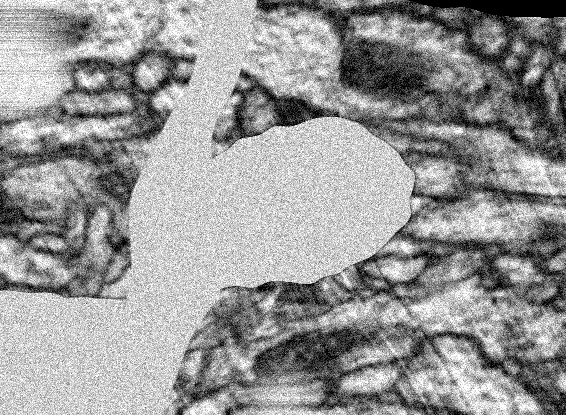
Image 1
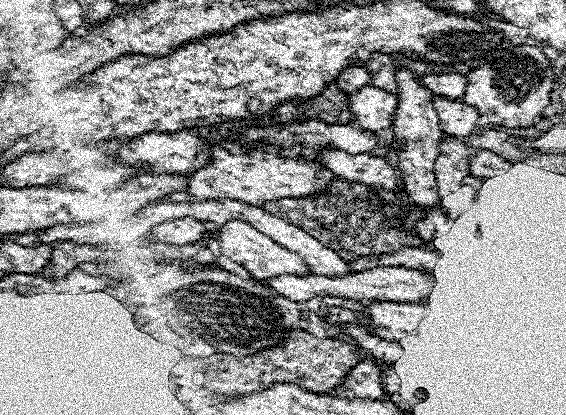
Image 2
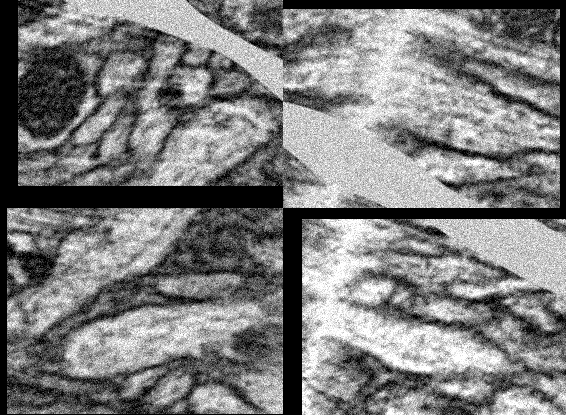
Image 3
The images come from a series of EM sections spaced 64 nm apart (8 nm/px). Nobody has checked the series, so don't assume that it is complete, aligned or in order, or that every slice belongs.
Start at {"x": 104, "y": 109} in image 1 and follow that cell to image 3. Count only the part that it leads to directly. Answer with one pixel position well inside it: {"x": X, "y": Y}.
{"x": 90, "y": 130}

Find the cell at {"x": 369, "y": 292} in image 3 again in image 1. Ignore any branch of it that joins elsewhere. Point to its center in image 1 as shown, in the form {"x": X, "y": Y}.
{"x": 403, "y": 271}

